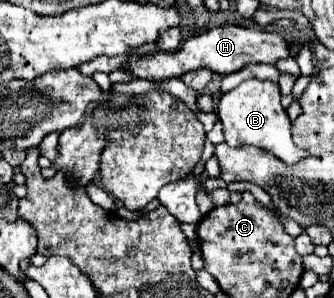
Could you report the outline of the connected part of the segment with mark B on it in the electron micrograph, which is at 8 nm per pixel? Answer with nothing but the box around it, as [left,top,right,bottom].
[217,79,303,163]

